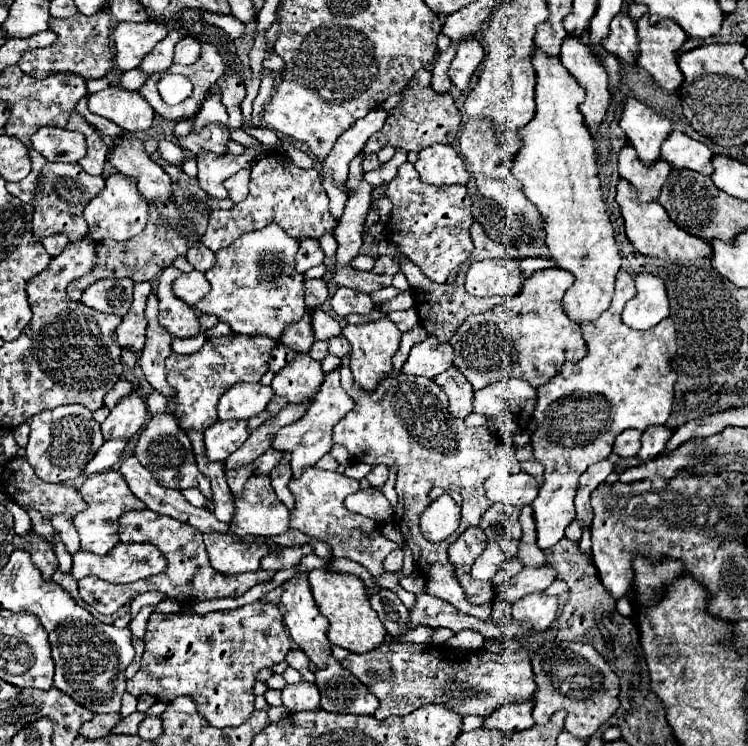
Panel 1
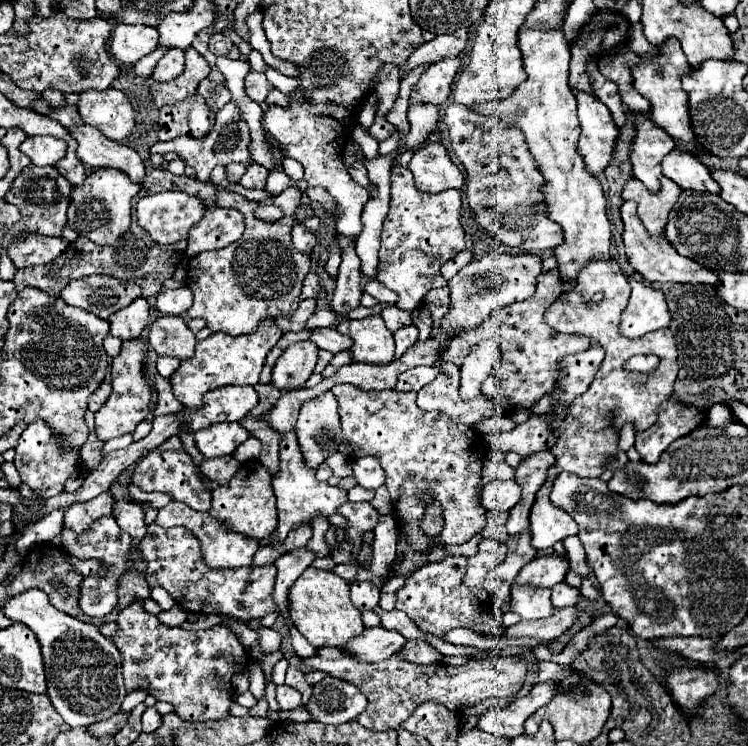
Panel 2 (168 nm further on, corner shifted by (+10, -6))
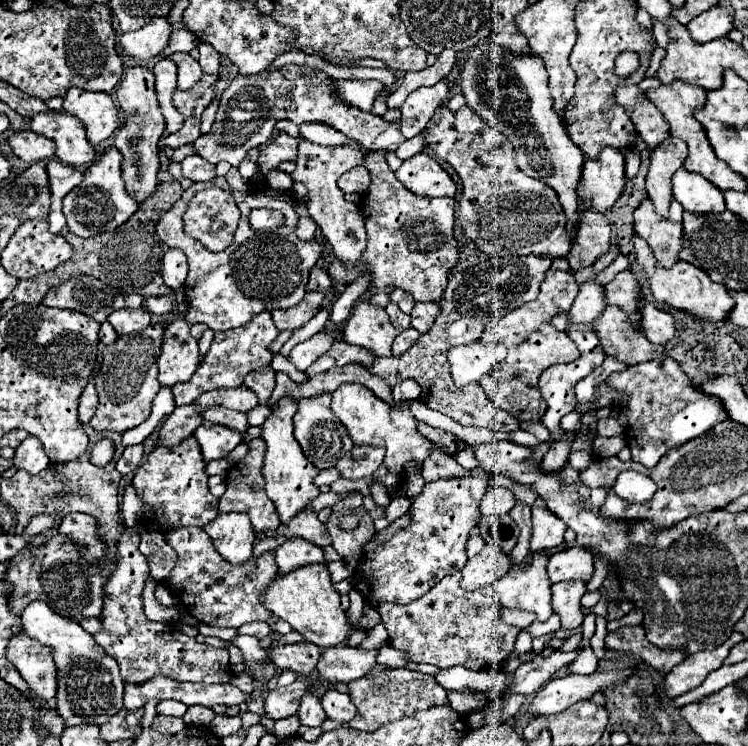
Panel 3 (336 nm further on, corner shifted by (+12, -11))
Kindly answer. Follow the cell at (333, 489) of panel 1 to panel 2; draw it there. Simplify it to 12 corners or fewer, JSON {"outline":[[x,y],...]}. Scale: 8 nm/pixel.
{"outline":[[294,430],[282,438],[272,488],[278,538],[330,516],[346,490],[318,482]]}

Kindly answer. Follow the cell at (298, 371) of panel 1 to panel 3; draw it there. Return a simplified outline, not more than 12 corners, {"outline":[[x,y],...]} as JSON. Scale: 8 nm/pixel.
{"outline":[[316,333],[290,351],[298,371],[328,351],[332,337]]}

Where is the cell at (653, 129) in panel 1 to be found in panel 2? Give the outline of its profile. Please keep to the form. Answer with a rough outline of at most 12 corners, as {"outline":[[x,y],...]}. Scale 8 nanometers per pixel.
{"outline":[[636,114],[630,160],[634,176],[654,194],[660,162],[674,140]]}

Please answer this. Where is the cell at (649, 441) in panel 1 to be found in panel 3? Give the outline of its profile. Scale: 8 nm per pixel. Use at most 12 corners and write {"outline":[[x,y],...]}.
{"outline":[[670,357],[608,385],[630,395],[624,439],[654,467],[728,417]]}

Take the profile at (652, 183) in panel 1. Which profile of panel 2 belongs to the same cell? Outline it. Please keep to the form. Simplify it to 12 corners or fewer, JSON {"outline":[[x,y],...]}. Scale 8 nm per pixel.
{"outline":[[666,176],[658,194],[636,178],[626,182],[624,200],[636,202],[642,224],[654,236],[664,234],[676,206],[678,188]]}

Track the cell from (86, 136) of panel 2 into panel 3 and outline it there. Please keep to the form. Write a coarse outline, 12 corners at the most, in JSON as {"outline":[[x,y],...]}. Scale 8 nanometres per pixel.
{"outline":[[64,111],[40,113],[30,129],[56,141],[68,165],[98,159],[86,127]]}

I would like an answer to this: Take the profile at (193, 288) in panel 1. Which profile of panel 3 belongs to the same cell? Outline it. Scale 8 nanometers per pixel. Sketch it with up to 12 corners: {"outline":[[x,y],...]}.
{"outline":[[170,297],[146,299],[146,309],[154,315],[174,311]]}

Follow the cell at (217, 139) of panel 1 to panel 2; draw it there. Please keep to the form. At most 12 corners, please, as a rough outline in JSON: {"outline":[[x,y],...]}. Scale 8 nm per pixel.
{"outline":[[198,94],[160,108],[160,140],[203,138],[214,114]]}

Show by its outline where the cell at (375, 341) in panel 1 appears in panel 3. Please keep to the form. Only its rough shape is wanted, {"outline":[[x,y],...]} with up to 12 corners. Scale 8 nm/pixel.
{"outline":[[358,303],[344,341],[376,357],[392,355],[396,335],[384,307]]}

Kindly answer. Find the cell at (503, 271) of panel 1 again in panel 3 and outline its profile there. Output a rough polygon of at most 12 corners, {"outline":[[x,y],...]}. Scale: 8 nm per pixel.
{"outline":[[488,259],[450,275],[446,305],[404,355],[374,359],[390,387],[416,379],[460,425],[516,431],[446,353],[536,299],[552,261]]}

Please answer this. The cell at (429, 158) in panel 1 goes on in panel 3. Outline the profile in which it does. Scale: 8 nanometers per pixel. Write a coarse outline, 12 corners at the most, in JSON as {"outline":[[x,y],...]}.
{"outline":[[426,151],[396,177],[416,195],[454,197],[456,185]]}

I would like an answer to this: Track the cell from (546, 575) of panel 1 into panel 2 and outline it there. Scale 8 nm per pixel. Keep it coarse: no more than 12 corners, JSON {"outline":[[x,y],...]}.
{"outline":[[566,556],[528,562],[514,584],[552,588],[564,582]]}

